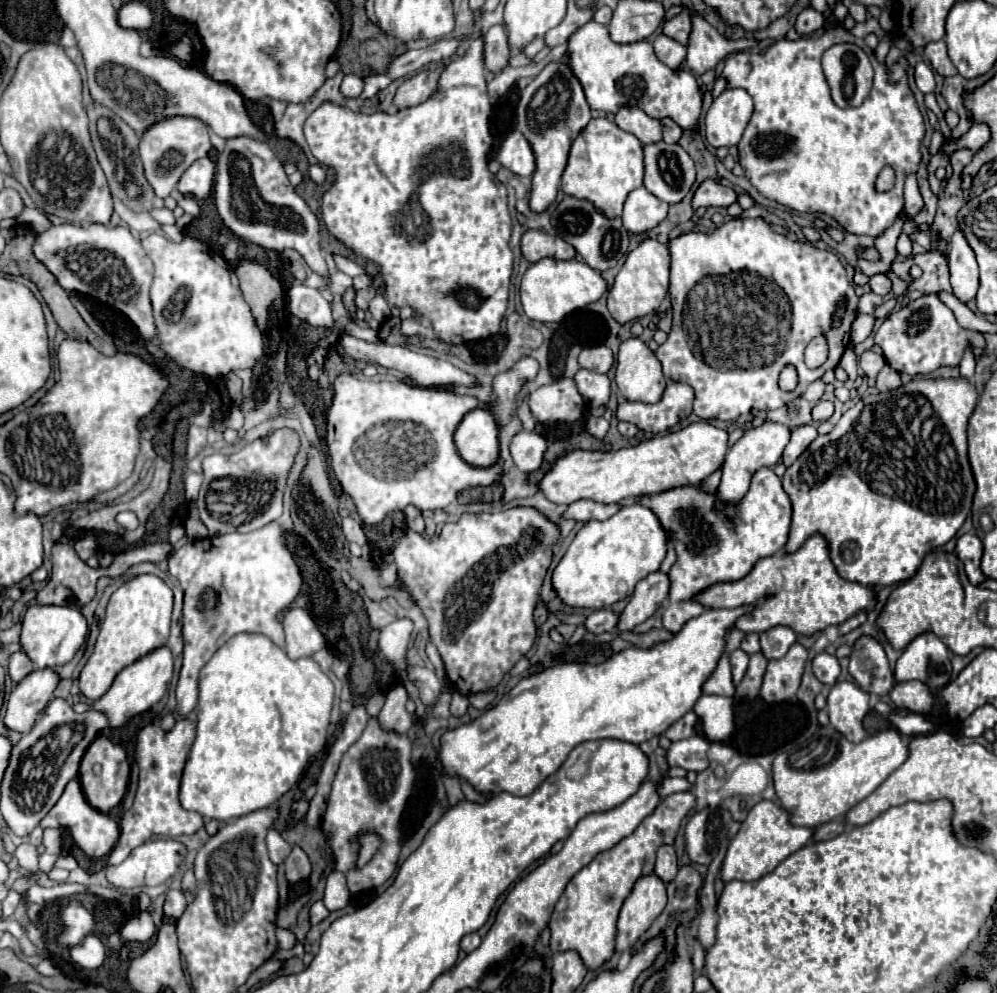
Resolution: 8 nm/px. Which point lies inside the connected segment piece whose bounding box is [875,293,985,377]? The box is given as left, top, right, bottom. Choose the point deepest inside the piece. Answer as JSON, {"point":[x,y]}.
{"point":[922,336]}

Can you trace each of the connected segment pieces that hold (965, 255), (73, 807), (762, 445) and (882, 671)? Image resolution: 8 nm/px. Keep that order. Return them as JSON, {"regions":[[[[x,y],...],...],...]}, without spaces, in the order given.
{"regions":[[[[957,229],[951,237],[951,253],[949,253],[949,271],[951,271],[951,287],[957,299],[967,303],[975,299],[979,289],[979,269],[973,249],[969,247],[961,229]]],[[[73,779],[73,781],[65,787],[61,799],[59,799],[59,801],[55,803],[55,807],[41,819],[39,825],[41,825],[43,829],[47,829],[47,827],[53,827],[53,829],[59,829],[59,827],[63,829],[63,827],[67,827],[67,829],[73,833],[75,843],[77,843],[89,857],[103,857],[103,855],[107,855],[107,853],[115,847],[115,843],[117,843],[117,839],[119,839],[117,821],[111,819],[109,815],[105,815],[105,813],[93,809],[93,807],[87,803],[87,799],[85,799],[85,795],[83,795],[81,785],[79,785],[77,779]]],[[[765,421],[761,427],[755,427],[755,429],[749,429],[727,453],[725,457],[725,463],[723,463],[723,475],[721,475],[721,483],[717,487],[717,499],[721,503],[727,503],[727,505],[737,505],[745,493],[749,491],[749,483],[751,483],[751,477],[757,469],[761,467],[773,467],[779,459],[781,459],[781,453],[789,441],[791,433],[785,425],[781,423],[775,423],[775,421]]],[[[869,635],[859,637],[851,649],[849,659],[849,673],[863,691],[873,695],[887,695],[891,691],[895,677],[877,639]]]]}

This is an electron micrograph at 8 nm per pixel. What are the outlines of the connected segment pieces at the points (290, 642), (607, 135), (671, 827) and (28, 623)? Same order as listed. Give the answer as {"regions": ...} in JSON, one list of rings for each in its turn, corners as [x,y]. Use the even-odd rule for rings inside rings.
{"regions":[[[[293,607],[283,617],[283,629],[287,639],[287,655],[291,659],[311,657],[325,647],[325,637],[319,633],[315,619],[307,609]]],[[[591,119],[571,145],[561,183],[565,195],[583,197],[599,205],[607,217],[619,217],[627,195],[643,185],[643,145],[635,135],[621,131],[613,121]]],[[[673,793],[663,799],[663,803],[649,815],[629,837],[621,839],[615,847],[601,851],[589,865],[571,877],[565,885],[563,895],[559,897],[549,927],[551,927],[551,945],[553,953],[575,949],[589,969],[601,967],[615,953],[617,937],[617,917],[625,897],[631,893],[635,881],[643,873],[651,873],[655,865],[657,847],[663,843],[673,845],[673,839],[681,827],[685,815],[695,807],[693,793]]],[[[31,605],[23,615],[21,631],[21,649],[33,661],[35,669],[53,669],[65,665],[73,659],[77,649],[87,639],[87,621],[79,609],[57,607],[57,605]]]]}

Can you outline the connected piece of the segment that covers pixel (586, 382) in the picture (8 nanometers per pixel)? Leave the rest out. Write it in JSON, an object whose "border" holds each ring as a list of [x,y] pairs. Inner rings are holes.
{"border":[[[581,369],[575,375],[575,383],[579,387],[579,393],[583,393],[585,401],[589,403],[589,407],[607,405],[609,395],[611,395],[611,383],[609,383],[607,375],[591,373],[587,369]]]}

